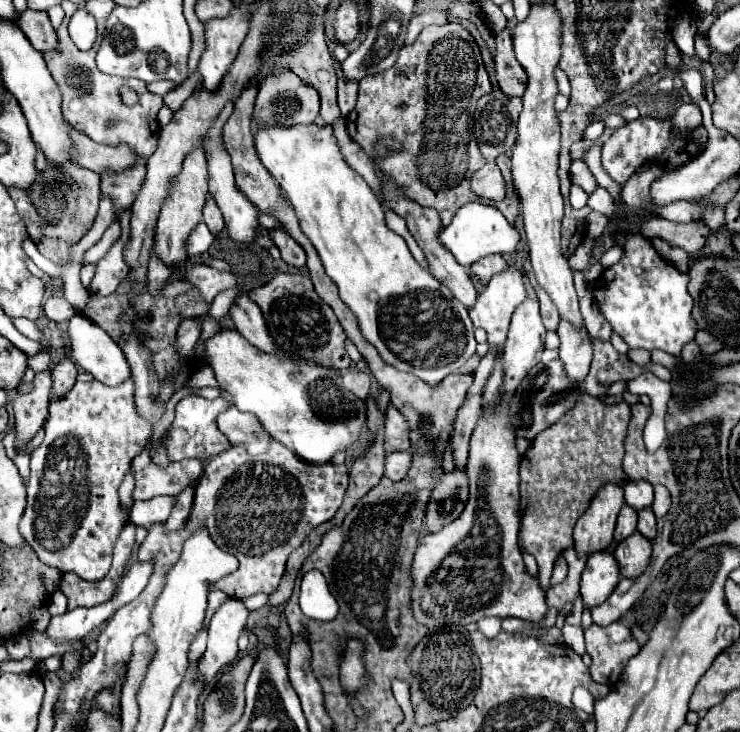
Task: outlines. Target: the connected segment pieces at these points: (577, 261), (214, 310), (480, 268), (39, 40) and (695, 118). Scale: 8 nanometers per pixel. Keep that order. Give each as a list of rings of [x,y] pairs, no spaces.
[[[586,238],[578,248],[576,252],[568,258],[568,264],[572,270],[580,270],[584,272],[590,264],[590,254],[592,254],[592,246],[594,246],[594,240],[592,238]]]
[[[230,288],[230,292],[220,292],[220,294],[218,294],[218,300],[210,306],[210,312],[208,312],[208,316],[210,316],[212,320],[220,320],[222,316],[228,314],[228,310],[230,310],[230,300],[234,300],[234,292],[236,292],[236,288]]]
[[[484,256],[482,260],[472,264],[470,272],[472,272],[472,276],[478,276],[482,282],[488,282],[494,274],[506,270],[506,266],[508,266],[508,262],[504,260],[504,256]]]
[[[26,10],[18,16],[18,26],[22,28],[22,32],[26,34],[26,38],[30,40],[30,44],[44,52],[50,48],[58,48],[56,42],[56,32],[50,24],[50,18],[46,12],[38,12],[38,10]]]
[[[688,102],[688,104],[682,104],[674,112],[670,122],[672,122],[672,128],[678,134],[688,134],[688,132],[692,132],[694,128],[698,128],[702,124],[702,112],[694,102]]]

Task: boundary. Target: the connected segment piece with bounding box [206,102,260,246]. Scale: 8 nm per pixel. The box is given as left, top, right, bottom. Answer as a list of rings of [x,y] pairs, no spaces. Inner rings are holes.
[[[228,104],[222,108],[222,112],[214,118],[212,126],[208,128],[206,132],[206,154],[208,154],[208,186],[210,186],[210,194],[214,196],[222,216],[224,216],[224,222],[226,222],[226,230],[228,230],[228,236],[236,242],[236,244],[242,244],[242,246],[250,246],[254,244],[256,240],[256,234],[258,234],[258,228],[260,228],[260,210],[250,204],[250,200],[246,200],[246,196],[242,196],[242,192],[238,192],[238,186],[236,186],[236,180],[234,180],[234,170],[232,170],[232,162],[230,162],[230,156],[222,144],[222,126],[224,122],[228,120],[228,116],[232,114],[232,108],[234,104]]]

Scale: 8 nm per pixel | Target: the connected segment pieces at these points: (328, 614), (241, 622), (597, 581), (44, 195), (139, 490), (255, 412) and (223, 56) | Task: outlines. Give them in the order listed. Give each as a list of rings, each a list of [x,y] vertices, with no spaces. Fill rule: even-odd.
[[[310,570],[302,578],[300,608],[314,620],[334,620],[338,614],[338,602],[326,584],[326,578],[318,570]]]
[[[230,598],[210,620],[208,648],[202,658],[202,676],[206,684],[238,654],[238,638],[246,628],[248,610],[240,600]]]
[[[610,552],[590,554],[580,580],[580,594],[584,598],[584,604],[592,608],[594,604],[606,600],[606,596],[610,596],[610,592],[616,588],[618,580],[620,568]]]
[[[46,164],[46,168],[38,172],[34,184],[28,188],[28,196],[42,218],[42,238],[38,242],[38,252],[56,264],[66,262],[70,246],[92,228],[98,214],[100,176],[76,164]]]
[[[200,460],[172,462],[166,468],[158,468],[150,462],[144,470],[136,474],[136,488],[132,492],[134,500],[150,500],[156,496],[176,496],[186,486],[194,484],[202,474]]]
[[[220,328],[206,340],[204,358],[214,370],[218,386],[234,400],[234,406],[218,416],[218,428],[230,444],[246,444],[250,454],[262,454],[272,436],[302,460],[324,464],[330,462],[338,450],[348,450],[358,442],[362,426],[366,424],[366,404],[344,390],[338,370],[286,364],[286,360],[258,352],[238,330],[228,328]]]
[[[234,8],[234,12],[222,20],[206,22],[206,50],[200,58],[198,70],[208,92],[216,92],[220,88],[244,38],[248,36],[248,28],[248,18],[240,8]]]

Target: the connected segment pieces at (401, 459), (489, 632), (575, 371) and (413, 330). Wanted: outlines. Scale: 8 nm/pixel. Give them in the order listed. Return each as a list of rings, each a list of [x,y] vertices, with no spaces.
[[[390,452],[386,454],[384,476],[390,480],[402,480],[412,464],[412,452]]]
[[[487,617],[477,622],[478,630],[488,639],[496,637],[501,632],[501,619],[498,617]]]
[[[560,320],[558,326],[560,336],[560,360],[564,362],[564,372],[572,384],[582,382],[588,376],[592,362],[592,346],[582,340],[582,332],[572,324]]]
[[[300,124],[300,126],[266,126],[254,136],[256,150],[262,164],[274,176],[290,200],[300,228],[314,244],[326,274],[336,282],[342,302],[356,314],[362,336],[374,344],[386,364],[410,374],[420,374],[430,386],[440,384],[476,352],[474,324],[464,304],[454,300],[452,292],[444,288],[426,268],[422,268],[410,254],[402,236],[386,226],[384,208],[374,196],[364,178],[354,172],[342,158],[332,128],[328,124]]]

